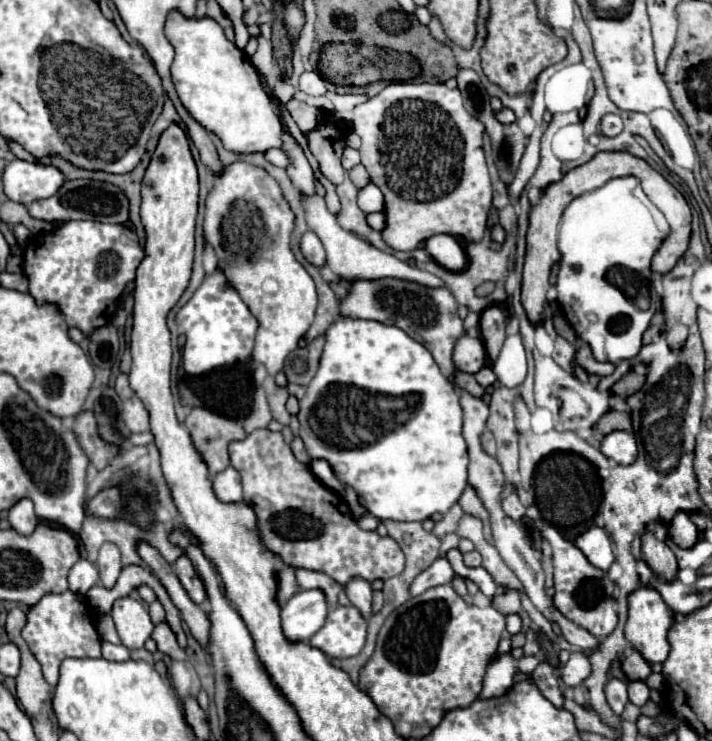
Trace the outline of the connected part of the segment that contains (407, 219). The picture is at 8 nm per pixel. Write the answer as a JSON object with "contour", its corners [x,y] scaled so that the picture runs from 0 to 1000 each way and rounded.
{"contour":[[[549,111],[546,116],[541,116],[529,130],[518,132],[515,138],[504,140],[496,146],[496,175],[501,178],[501,184],[507,184],[507,221],[515,227],[515,232],[521,235],[521,246],[538,259],[541,265],[541,300],[544,305],[535,310],[535,318],[541,324],[544,332],[549,332],[552,337],[569,337],[577,340],[588,332],[594,332],[594,327],[605,318],[614,316],[631,316],[639,321],[647,321],[647,327],[659,329],[659,327],[676,327],[681,313],[684,313],[684,289],[690,281],[690,243],[687,243],[687,232],[683,221],[681,208],[678,208],[678,167],[670,159],[662,159],[650,143],[650,132],[645,127],[645,121],[633,121],[625,113],[577,113],[577,111]]]}

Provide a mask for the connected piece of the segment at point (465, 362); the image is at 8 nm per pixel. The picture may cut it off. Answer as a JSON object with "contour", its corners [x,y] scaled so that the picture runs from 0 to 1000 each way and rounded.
{"contour":[[[650,451],[636,472],[636,489],[642,494],[642,499],[647,502],[659,502],[667,505],[670,499],[676,499],[684,489],[681,480],[681,467],[673,456],[662,456],[656,451]]]}

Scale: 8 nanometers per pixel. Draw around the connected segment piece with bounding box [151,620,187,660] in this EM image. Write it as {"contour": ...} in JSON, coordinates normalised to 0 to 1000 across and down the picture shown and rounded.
{"contour":[[[232,837],[218,845],[212,861],[221,866],[221,874],[223,874],[229,883],[235,883],[237,888],[243,888],[243,891],[260,891],[260,888],[263,888],[263,885],[260,885],[260,877],[249,869],[246,856],[243,856],[243,850],[237,848],[237,842],[235,842]]]}

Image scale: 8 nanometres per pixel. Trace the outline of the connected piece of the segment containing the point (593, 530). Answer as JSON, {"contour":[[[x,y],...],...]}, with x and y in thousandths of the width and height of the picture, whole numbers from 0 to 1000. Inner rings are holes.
{"contour":[[[830,710],[822,721],[810,723],[808,737],[813,737],[813,742],[819,742],[819,748],[824,748],[824,756],[833,764],[841,764],[844,769],[853,769],[864,756],[861,726],[844,710]]]}

